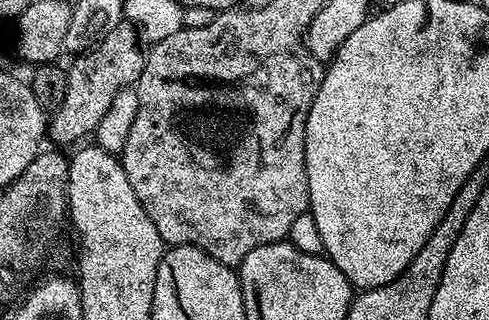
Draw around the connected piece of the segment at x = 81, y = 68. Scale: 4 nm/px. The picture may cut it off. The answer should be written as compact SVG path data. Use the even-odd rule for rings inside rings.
M121 22L121 24L118 25L117 28L115 28L114 30L110 30L106 34L106 38L103 40L103 42L101 42L101 44L96 45L96 47L93 48L91 52L86 52L86 53L77 55L75 59L73 59L76 61L73 62L72 68L69 67L67 69L68 81L66 82L66 98L62 98L62 106L58 106L51 113L50 119L47 121L47 124L46 124L47 135L50 137L50 140L53 140L54 142L52 144L56 146L62 146L58 144L72 144L73 143L72 145L75 145L77 142L80 142L80 141L75 142L75 140L82 139L83 136L87 134L87 132L88 132L88 135L95 133L96 127L98 126L99 122L101 122L103 115L106 114L108 110L110 110L110 104L112 103L112 101L114 101L114 96L118 94L119 91L122 91L123 88L133 87L136 81L139 80L140 75L142 74L142 70L144 69L145 55L146 55L145 49L142 47L142 41L140 37L136 35L136 29L133 28L132 25L127 22Z

